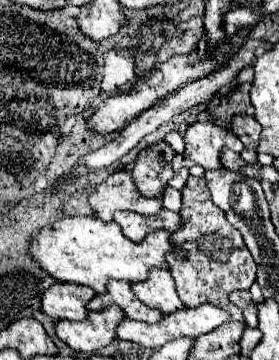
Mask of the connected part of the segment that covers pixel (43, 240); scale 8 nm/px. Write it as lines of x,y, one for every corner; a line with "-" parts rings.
65,217
59,219
51,225
45,225
31,241
29,241
29,255
31,259
35,259
41,269
45,269
53,279
61,281
61,283
73,283
73,285
87,285
91,287
95,293
105,291
105,285
109,279
123,279
123,281
143,281
149,273
151,267
157,269
167,269
167,261
165,261
165,253
169,251
179,251
185,255
185,251
181,249
173,249
169,243
169,231
149,231
149,235
145,235
145,239
141,243
133,243
131,239
127,239
121,231
121,227
117,227
115,221
101,221
95,217

